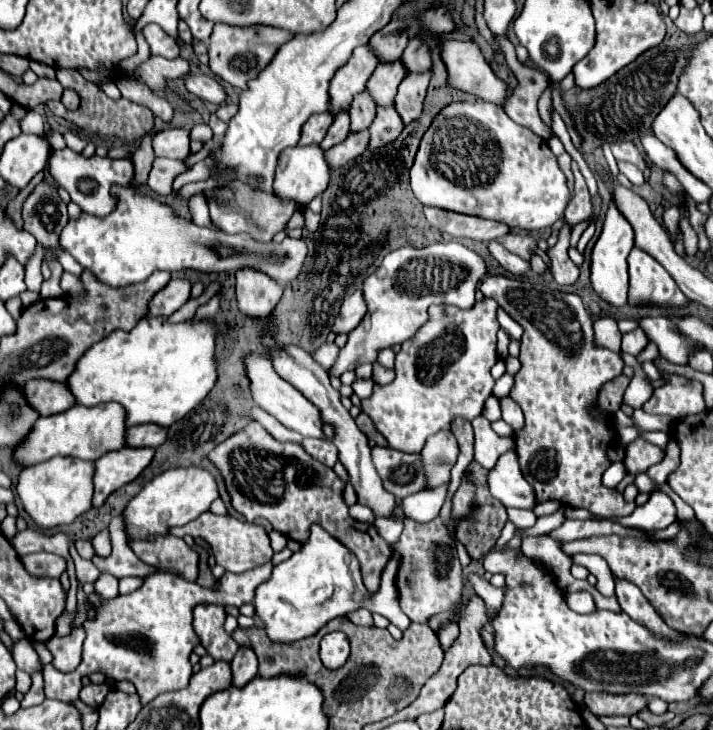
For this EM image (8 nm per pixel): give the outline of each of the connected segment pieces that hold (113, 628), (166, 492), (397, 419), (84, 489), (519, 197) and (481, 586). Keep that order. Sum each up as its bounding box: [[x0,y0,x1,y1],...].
[[43,562,271,704],[123,468,219,538],[361,298,499,452],[17,456,95,528],[411,102,569,230],[467,574,505,613]]

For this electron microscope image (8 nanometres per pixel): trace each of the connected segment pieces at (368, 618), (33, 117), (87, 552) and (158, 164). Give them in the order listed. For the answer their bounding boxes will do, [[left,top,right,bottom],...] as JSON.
[[347,609,374,627],[21,110,43,134],[75,540,95,560],[149,158,189,196]]

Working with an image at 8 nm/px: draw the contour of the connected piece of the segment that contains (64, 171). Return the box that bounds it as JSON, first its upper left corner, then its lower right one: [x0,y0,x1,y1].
[49,148,133,216]

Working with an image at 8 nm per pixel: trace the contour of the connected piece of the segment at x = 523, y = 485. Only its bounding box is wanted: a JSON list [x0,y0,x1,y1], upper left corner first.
[489,452,539,510]

